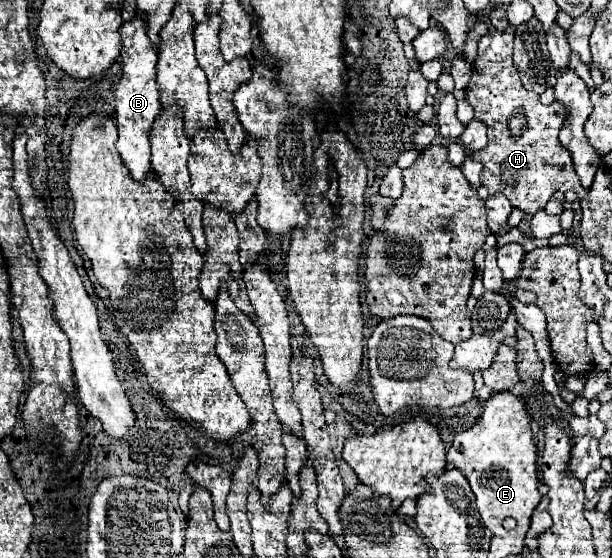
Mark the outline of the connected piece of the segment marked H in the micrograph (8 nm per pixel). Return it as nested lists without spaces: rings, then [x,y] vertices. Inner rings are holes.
[[[513,26],[503,32],[491,28],[489,34],[479,40],[479,54],[473,62],[473,74],[465,90],[465,98],[475,108],[475,118],[487,124],[489,144],[471,156],[483,164],[481,184],[487,186],[491,194],[501,192],[515,208],[535,214],[545,208],[547,200],[557,190],[573,190],[579,200],[587,198],[589,190],[581,186],[571,152],[563,148],[557,138],[567,116],[565,108],[557,100],[547,106],[541,104],[539,96],[535,92],[527,92],[517,76],[511,62],[513,32]]]

